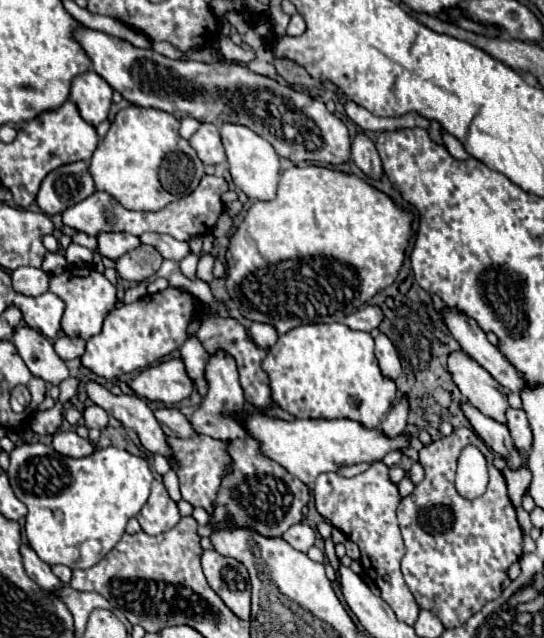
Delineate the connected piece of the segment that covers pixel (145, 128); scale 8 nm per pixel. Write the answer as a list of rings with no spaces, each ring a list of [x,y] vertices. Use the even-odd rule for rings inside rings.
[[[135,104],[119,110],[109,132],[91,156],[89,172],[97,190],[111,194],[127,210],[151,212],[191,194],[205,174],[203,162],[177,130],[179,120],[169,112]]]

